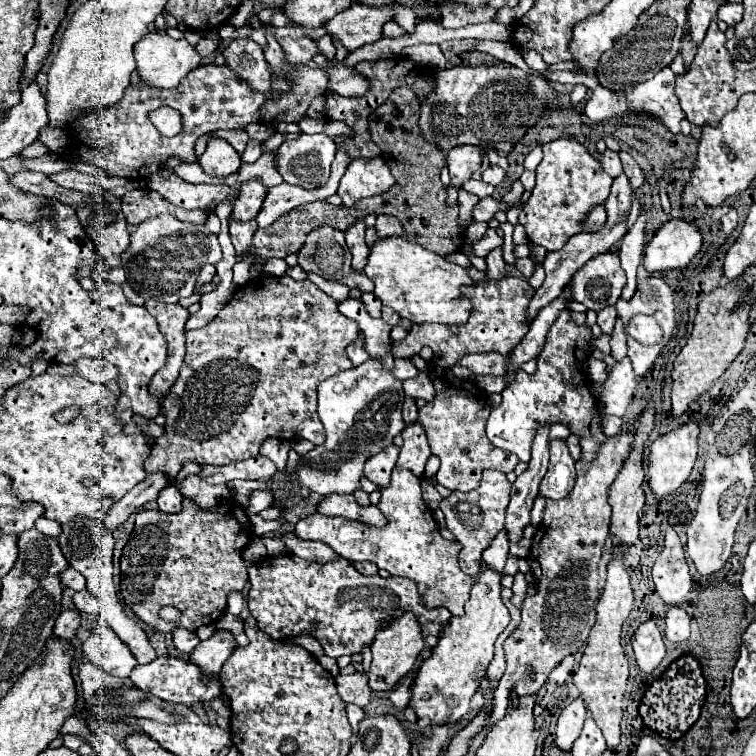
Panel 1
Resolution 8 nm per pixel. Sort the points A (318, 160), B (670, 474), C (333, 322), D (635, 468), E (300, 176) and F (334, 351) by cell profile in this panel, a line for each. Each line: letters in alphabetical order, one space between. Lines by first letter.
A E
B
C F
D

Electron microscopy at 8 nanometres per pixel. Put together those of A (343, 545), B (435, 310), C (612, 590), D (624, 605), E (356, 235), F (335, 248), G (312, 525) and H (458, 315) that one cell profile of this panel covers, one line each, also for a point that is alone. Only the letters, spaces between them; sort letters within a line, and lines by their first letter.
A G
B H
C D
E
F

